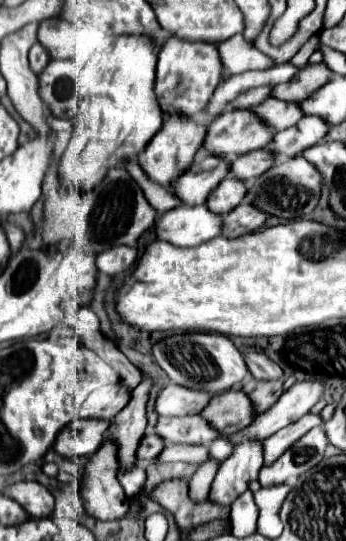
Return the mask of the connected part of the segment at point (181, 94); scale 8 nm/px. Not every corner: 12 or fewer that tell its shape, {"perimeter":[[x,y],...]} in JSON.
{"perimeter":[[172,36],[158,52],[164,112],[194,116],[220,84],[216,46]]}

